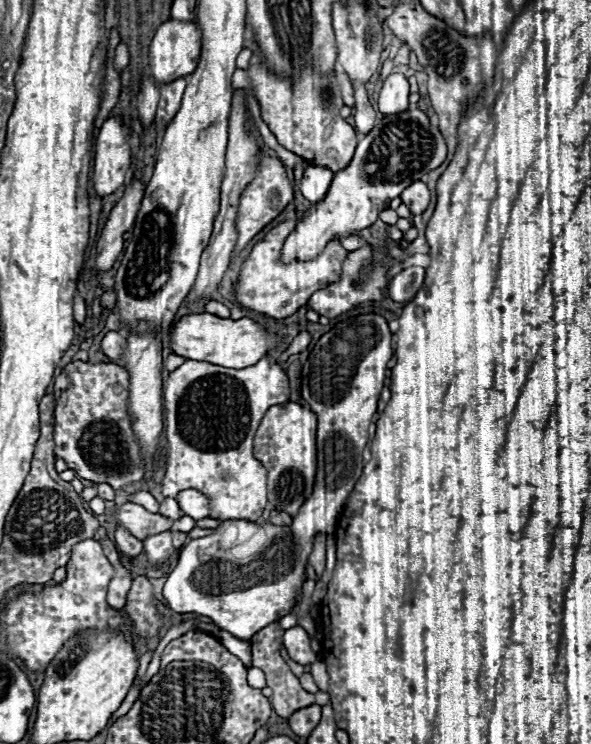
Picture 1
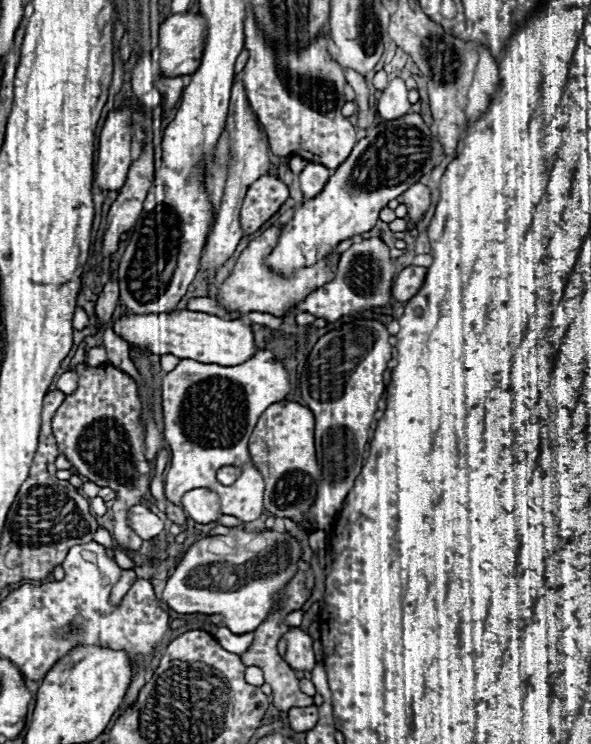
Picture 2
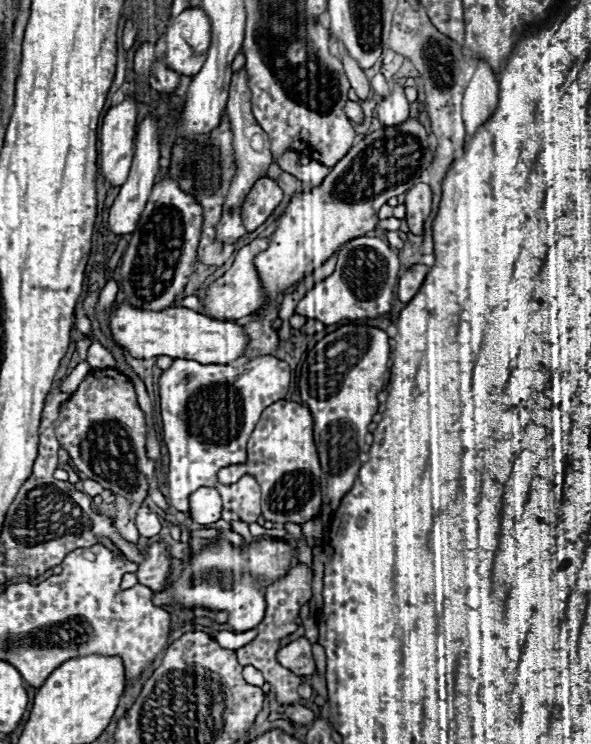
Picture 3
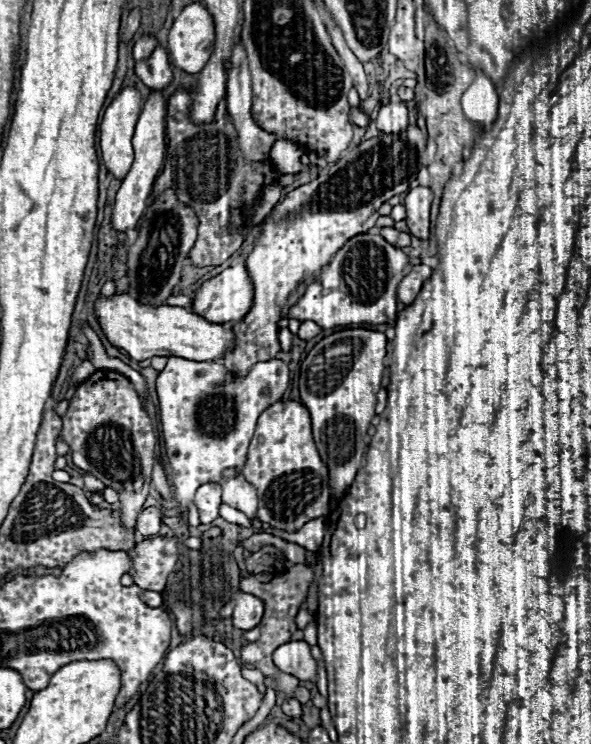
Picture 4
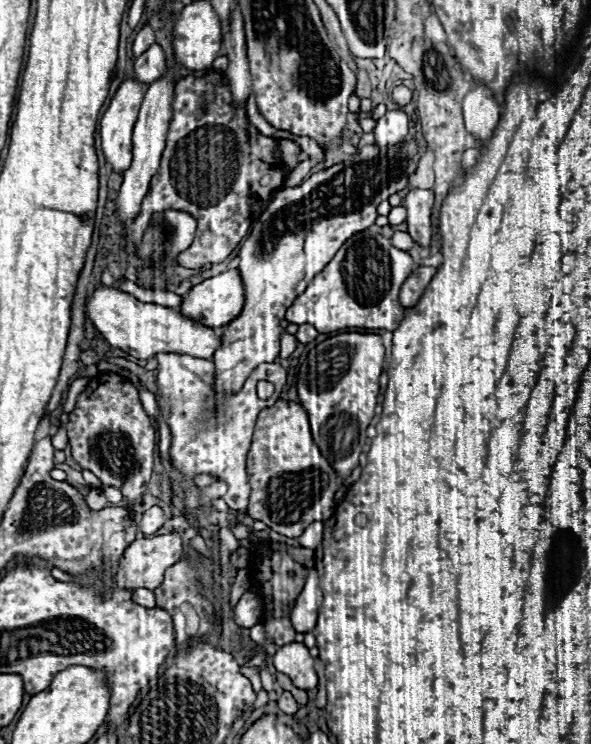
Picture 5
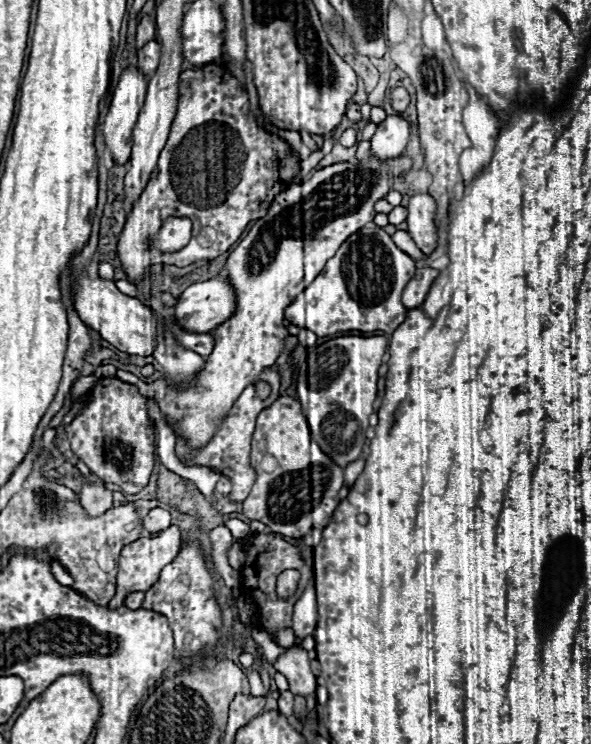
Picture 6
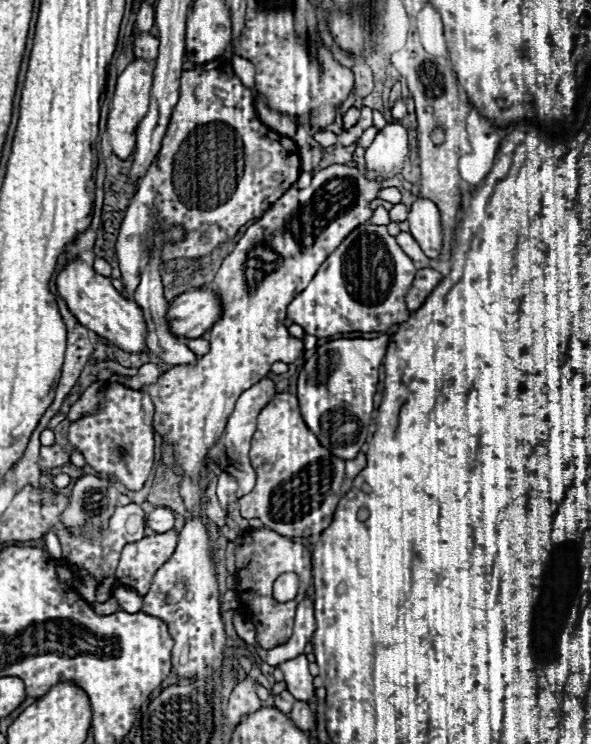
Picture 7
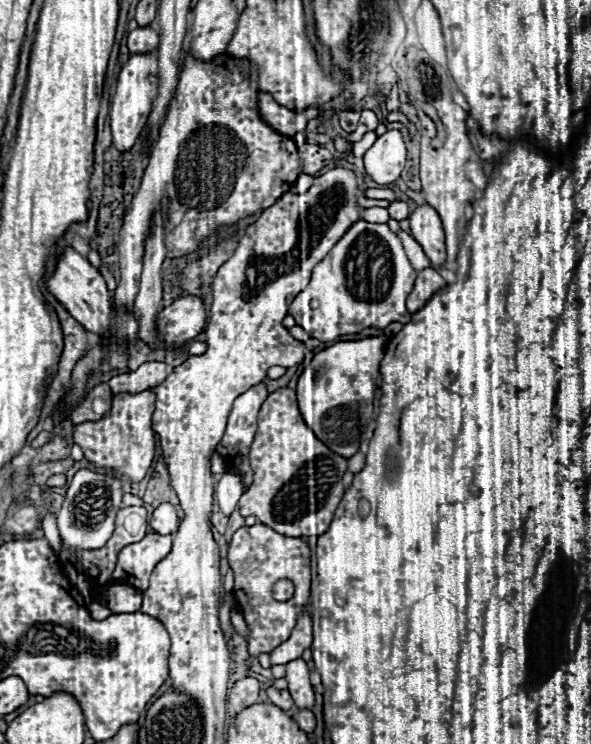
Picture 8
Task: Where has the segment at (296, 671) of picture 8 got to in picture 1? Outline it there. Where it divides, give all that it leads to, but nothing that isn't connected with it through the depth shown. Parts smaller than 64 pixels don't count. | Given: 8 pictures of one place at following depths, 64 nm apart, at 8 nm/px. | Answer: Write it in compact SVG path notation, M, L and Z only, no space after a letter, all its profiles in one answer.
M292 626L284 632L284 646L288 650L288 656L296 660L298 664L312 664L316 660L312 648L310 648L310 636L302 626Z

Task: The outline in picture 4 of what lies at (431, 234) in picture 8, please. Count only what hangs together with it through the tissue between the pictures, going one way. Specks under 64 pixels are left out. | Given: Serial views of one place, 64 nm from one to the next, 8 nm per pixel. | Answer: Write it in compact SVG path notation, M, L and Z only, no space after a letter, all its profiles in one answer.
M416 186L412 188L406 198L404 198L404 206L406 206L406 222L410 228L410 234L416 238L426 240L430 234L422 234L422 228L428 226L430 222L430 202L432 202L432 192L428 186Z

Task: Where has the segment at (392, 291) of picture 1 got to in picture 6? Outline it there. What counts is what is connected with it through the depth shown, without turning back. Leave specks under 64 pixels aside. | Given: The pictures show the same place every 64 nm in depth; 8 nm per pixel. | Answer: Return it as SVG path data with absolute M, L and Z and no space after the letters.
M418 268L414 278L406 284L406 288L402 292L402 304L406 308L420 306L424 302L426 294L428 294L428 290L430 290L430 286L432 286L432 282L436 280L438 274L440 272L434 270L434 268Z

